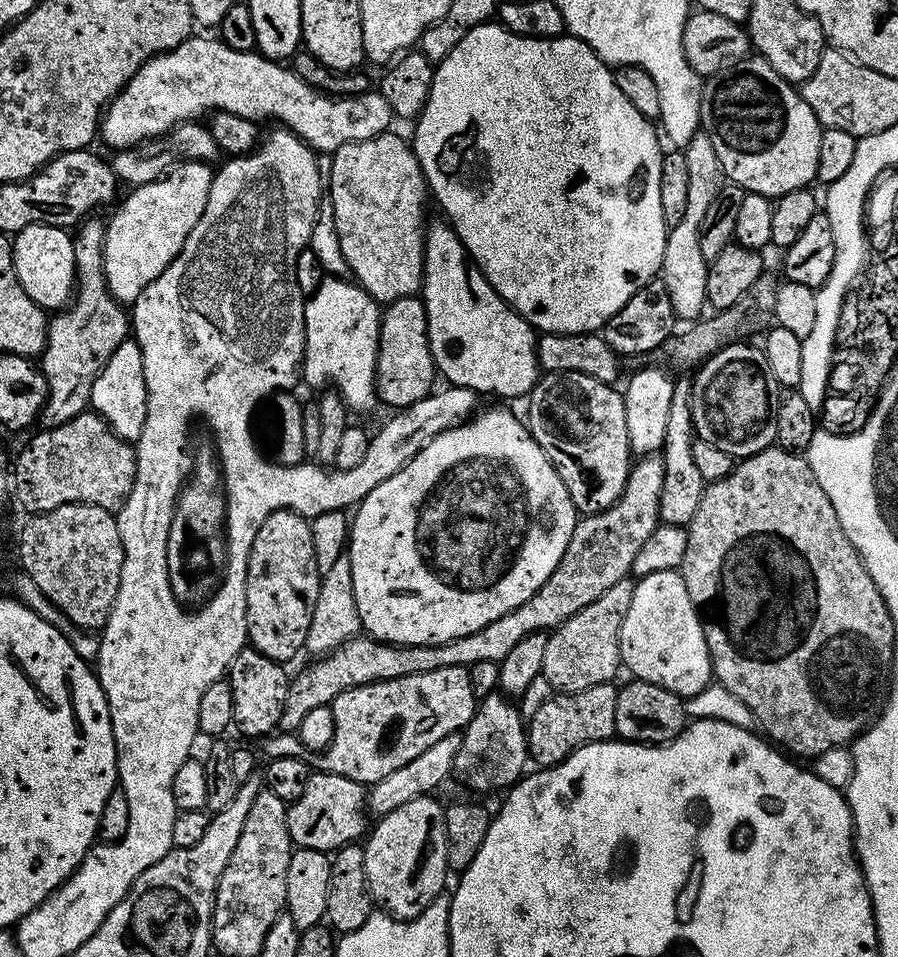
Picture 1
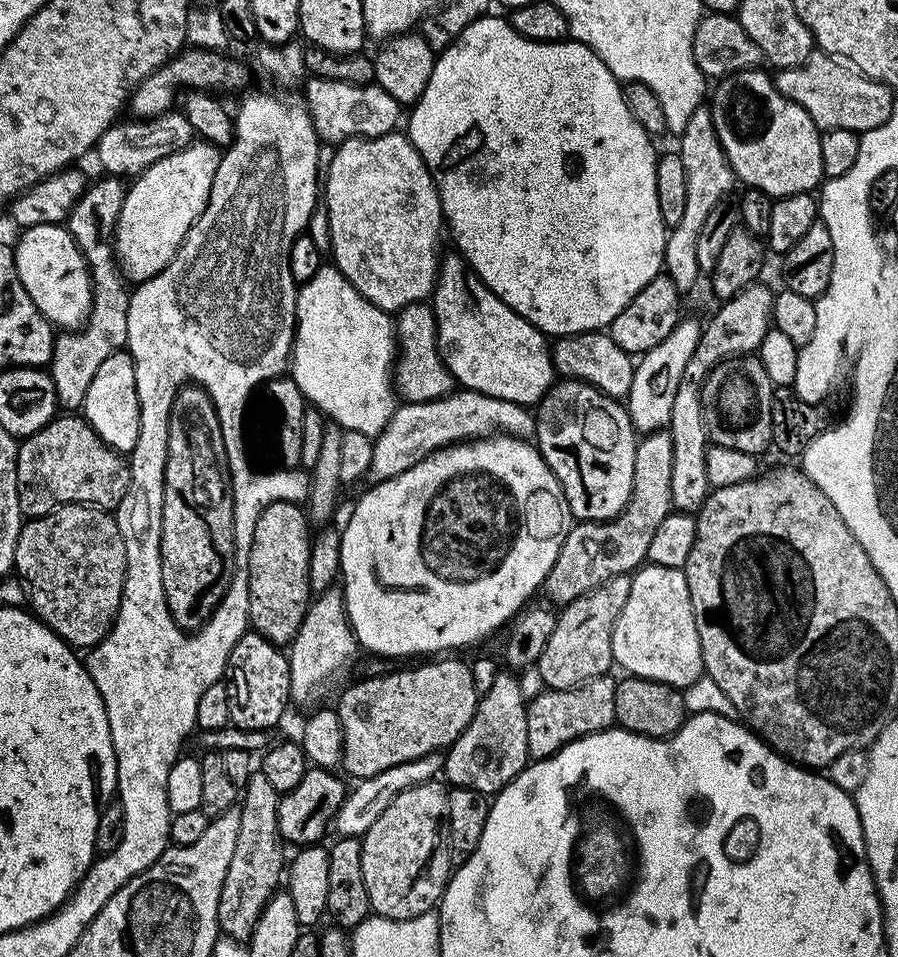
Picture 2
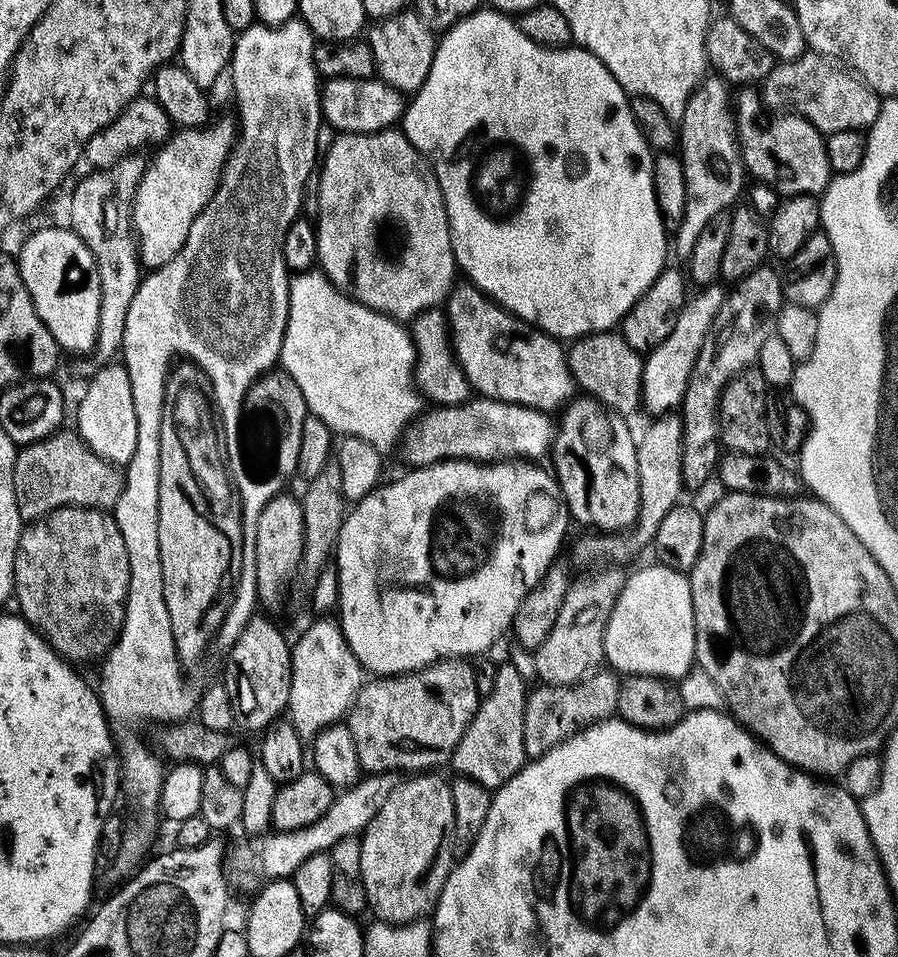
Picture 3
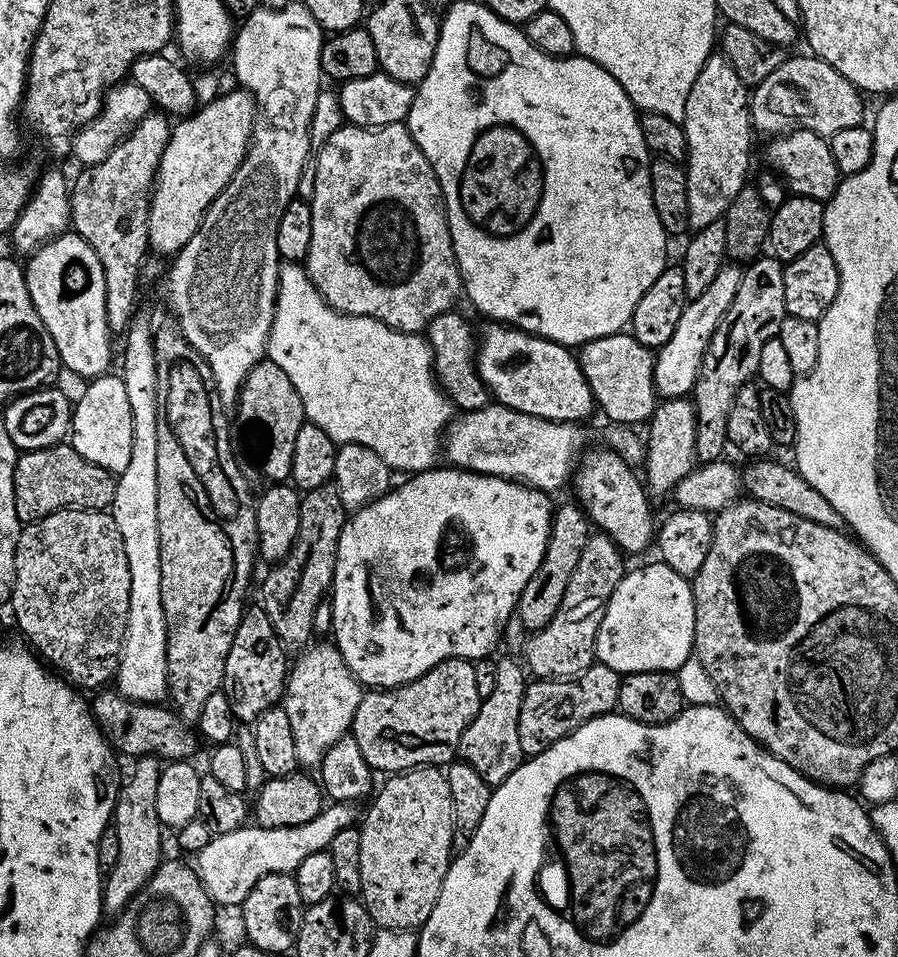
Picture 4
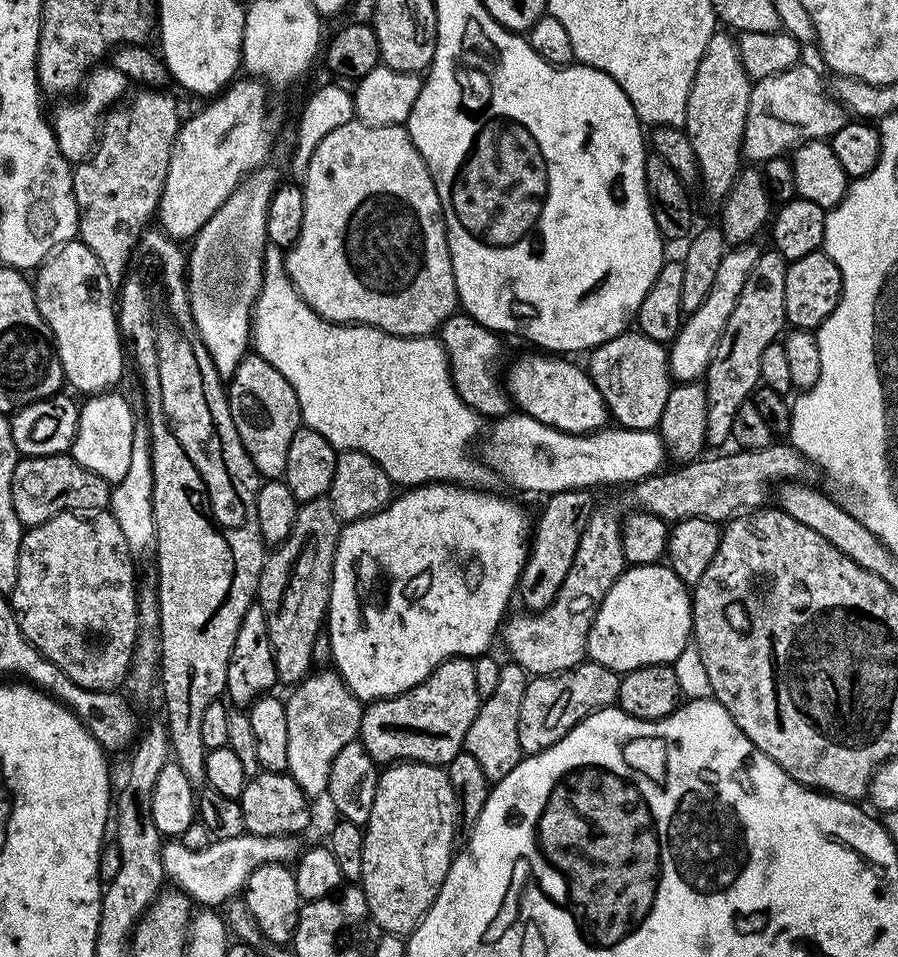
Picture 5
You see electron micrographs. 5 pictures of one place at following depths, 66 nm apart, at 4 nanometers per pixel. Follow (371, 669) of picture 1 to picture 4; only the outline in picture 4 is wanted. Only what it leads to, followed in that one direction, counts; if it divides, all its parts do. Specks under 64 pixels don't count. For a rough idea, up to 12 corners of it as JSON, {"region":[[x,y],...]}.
{"region":[[661,399],[646,422],[643,479],[675,493],[698,461],[696,407]]}

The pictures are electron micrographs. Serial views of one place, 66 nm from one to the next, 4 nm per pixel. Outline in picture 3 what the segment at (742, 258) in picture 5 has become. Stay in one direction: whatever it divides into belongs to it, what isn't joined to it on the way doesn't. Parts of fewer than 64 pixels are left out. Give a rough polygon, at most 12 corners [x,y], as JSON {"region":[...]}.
{"region":[[725,285],[693,291],[666,342],[647,353],[643,411],[675,413]]}

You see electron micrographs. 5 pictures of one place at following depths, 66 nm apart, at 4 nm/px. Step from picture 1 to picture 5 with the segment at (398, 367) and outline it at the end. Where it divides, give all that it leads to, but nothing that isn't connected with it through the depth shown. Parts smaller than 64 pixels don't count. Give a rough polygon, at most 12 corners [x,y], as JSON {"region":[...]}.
{"region":[[463,310],[438,329],[462,402],[509,415],[505,341]]}

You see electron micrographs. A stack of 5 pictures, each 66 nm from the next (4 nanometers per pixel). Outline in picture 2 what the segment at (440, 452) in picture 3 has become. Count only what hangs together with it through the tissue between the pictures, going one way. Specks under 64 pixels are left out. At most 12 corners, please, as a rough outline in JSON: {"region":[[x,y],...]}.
{"region":[[453,390],[401,403],[375,437],[367,479],[440,448],[536,431],[523,404]]}

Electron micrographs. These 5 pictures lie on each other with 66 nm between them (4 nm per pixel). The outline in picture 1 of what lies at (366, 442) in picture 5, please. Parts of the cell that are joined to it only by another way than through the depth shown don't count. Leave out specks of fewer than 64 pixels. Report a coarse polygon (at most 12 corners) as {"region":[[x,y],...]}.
{"region":[[348,278],[304,301],[302,380],[377,407],[381,305]]}

